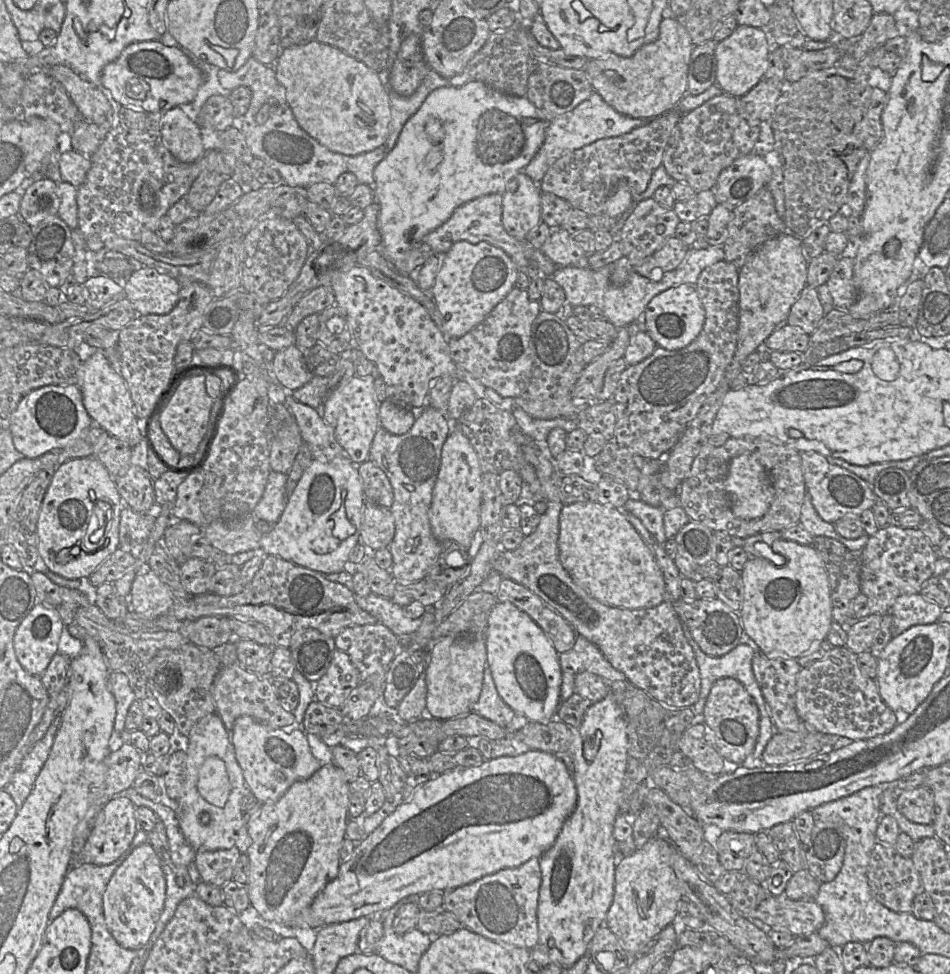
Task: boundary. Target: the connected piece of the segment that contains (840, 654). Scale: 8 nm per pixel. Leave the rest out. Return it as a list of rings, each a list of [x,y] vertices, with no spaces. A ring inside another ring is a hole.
[[[845,646],[832,647],[824,658],[800,669],[795,706],[812,730],[852,741],[884,735],[897,725],[896,714],[881,699],[876,681],[862,674],[857,655]]]

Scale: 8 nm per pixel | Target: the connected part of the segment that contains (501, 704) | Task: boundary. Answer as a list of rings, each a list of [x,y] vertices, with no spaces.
[[[487,662],[484,670],[480,697],[471,712],[486,718],[503,728],[511,723],[516,714],[499,696],[491,671],[488,669]]]

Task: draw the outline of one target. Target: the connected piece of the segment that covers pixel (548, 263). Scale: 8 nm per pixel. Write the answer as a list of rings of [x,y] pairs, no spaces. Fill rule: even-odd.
[[[500,193],[480,196],[460,205],[448,220],[425,235],[422,242],[428,244],[435,254],[445,254],[455,242],[461,240],[471,244],[477,244],[481,241],[488,242],[502,249],[518,269],[524,268],[524,265],[529,263],[535,263],[544,277],[550,277],[558,267],[541,250],[532,247],[527,241],[515,239],[505,231],[502,224],[502,194]]]

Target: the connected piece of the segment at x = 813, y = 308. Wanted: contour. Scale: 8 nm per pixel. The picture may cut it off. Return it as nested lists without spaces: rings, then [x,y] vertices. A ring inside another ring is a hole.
[[[806,285],[791,306],[785,323],[809,335],[817,328],[823,317],[824,312],[817,290]]]

